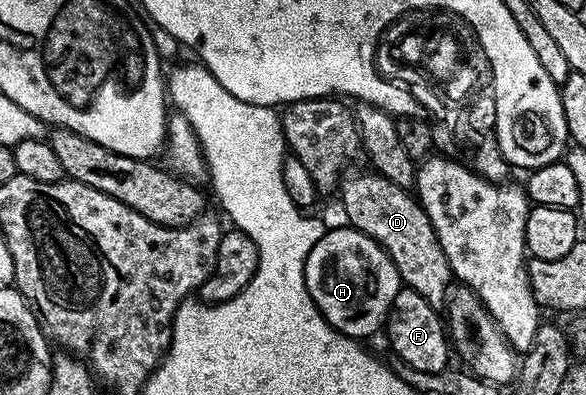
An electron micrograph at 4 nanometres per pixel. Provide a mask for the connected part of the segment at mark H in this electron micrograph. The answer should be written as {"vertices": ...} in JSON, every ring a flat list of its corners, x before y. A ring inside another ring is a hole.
{"vertices":[[350,225,342,226,335,227,332,231,331,228,324,230,321,241,313,245,305,261,305,281,312,301,317,304,327,322,343,335,363,341,366,340,366,335,373,334,378,327,380,330,386,324,387,315,401,289,401,280,393,261,387,256,387,250,378,241]]}

